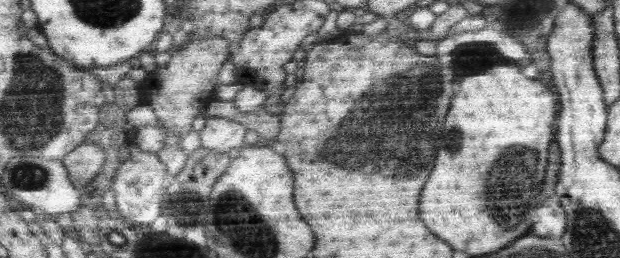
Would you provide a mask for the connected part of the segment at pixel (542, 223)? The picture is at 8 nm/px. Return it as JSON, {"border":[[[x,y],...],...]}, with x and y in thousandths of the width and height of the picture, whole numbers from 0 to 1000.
{"border":[[[897,752],[869,798],[869,822],[863,822],[863,837],[866,837],[866,860],[863,860],[860,907],[892,926],[908,915],[913,888],[913,829]]]}

